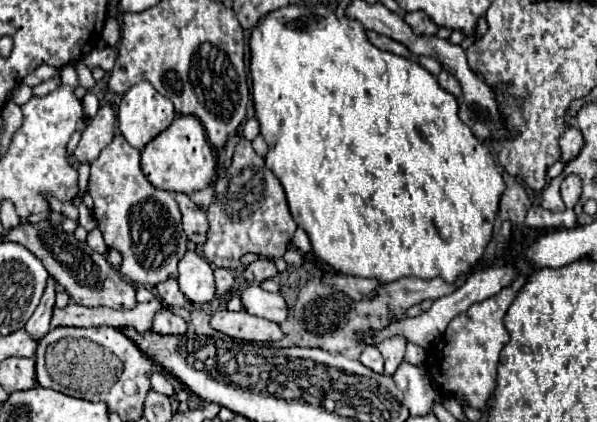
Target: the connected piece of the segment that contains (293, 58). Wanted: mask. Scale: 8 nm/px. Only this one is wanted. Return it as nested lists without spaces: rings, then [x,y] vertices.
[[[290,4],[286,8],[278,8],[266,14],[266,18],[260,22],[258,28],[254,28],[250,36],[250,52],[254,110],[256,118],[260,120],[260,132],[266,144],[270,146],[266,154],[266,166],[282,182],[290,212],[296,224],[306,230],[317,259],[334,268],[336,272],[362,278],[376,278],[380,282],[396,282],[406,276],[416,276],[422,280],[442,278],[444,282],[452,284],[458,276],[468,274],[478,264],[478,260],[484,254],[484,248],[492,238],[498,202],[504,192],[504,180],[486,144],[476,140],[470,128],[464,122],[460,122],[457,99],[450,92],[442,90],[428,70],[424,70],[416,60],[378,50],[368,42],[366,32],[362,24],[358,24],[358,20],[352,20],[348,16],[340,20],[326,4]]]

